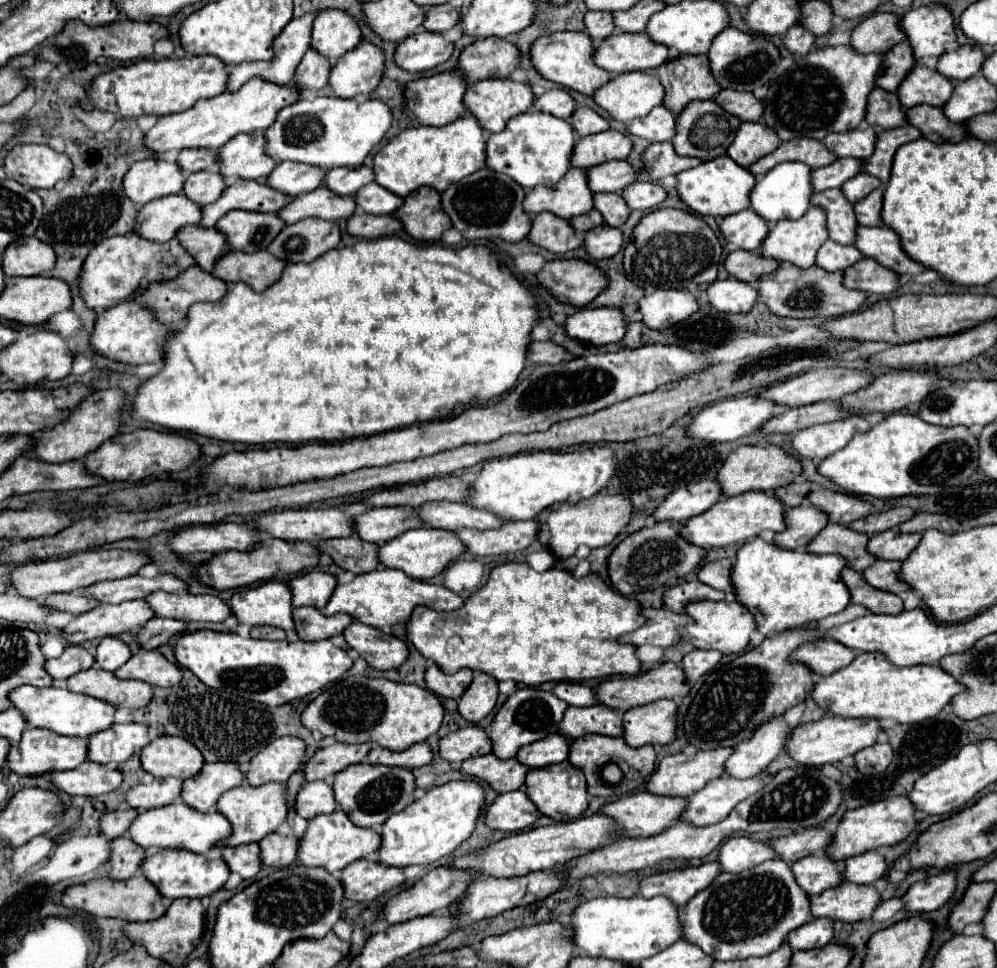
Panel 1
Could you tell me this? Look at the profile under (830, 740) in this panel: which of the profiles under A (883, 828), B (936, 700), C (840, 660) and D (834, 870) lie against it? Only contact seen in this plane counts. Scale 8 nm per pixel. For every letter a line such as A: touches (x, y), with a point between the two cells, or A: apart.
A: apart
B: touches (852, 718)
C: apart
D: apart

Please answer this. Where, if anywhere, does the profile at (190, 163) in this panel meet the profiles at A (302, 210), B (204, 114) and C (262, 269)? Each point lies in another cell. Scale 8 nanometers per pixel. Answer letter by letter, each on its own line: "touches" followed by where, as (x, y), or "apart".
A: apart
B: touches (199, 147)
C: apart

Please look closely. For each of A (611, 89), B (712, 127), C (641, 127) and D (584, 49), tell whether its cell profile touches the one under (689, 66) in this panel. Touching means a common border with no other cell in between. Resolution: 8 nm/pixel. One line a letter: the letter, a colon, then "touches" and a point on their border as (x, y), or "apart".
A: touches (661, 84)
B: touches (694, 100)
C: touches (669, 109)
D: apart

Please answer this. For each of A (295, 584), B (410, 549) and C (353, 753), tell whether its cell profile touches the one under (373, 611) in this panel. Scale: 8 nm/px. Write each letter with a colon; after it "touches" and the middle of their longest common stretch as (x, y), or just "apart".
A: touches (330, 596)
B: touches (403, 572)
C: apart

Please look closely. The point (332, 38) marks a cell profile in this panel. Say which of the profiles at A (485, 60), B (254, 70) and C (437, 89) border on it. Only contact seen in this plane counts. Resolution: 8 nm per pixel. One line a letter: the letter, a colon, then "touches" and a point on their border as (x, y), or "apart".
A: apart
B: touches (311, 29)
C: apart

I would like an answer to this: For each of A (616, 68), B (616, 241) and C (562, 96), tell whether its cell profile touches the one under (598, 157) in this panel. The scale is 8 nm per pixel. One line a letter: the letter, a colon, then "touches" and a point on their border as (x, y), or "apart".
A: apart
B: apart
C: apart

